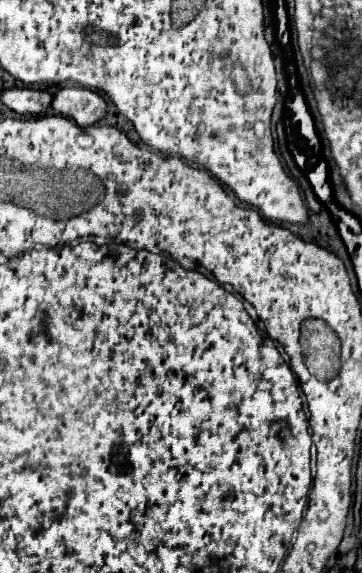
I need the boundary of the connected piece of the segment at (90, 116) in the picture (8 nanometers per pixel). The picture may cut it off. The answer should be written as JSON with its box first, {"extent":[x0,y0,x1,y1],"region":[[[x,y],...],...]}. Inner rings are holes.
{"extent":[52,88,108,128],"region":[[[62,88],[54,94],[52,110],[72,118],[78,126],[88,128],[108,114],[108,104],[102,94],[86,88]]]}

